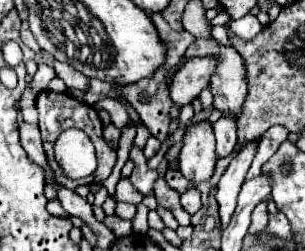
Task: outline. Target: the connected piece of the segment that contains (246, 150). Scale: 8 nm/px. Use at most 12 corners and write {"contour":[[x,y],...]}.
{"contour":[[260,137],[246,143],[218,181],[222,229],[230,221]]}

